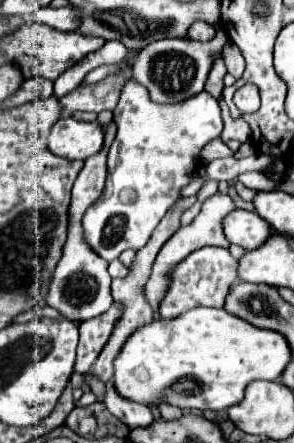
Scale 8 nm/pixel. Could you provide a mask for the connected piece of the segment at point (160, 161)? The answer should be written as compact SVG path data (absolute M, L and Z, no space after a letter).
M133 79L123 85L113 115L119 131L107 159L107 183L101 197L85 211L81 219L85 243L105 261L117 259L125 249L141 249L151 239L153 229L159 225L167 209L177 199L181 199L181 187L199 175L197 163L203 145L219 137L223 131L219 103L211 95L207 95L207 91L201 91L199 95L195 95L195 99L189 99L179 107L159 107L159 103L151 103L151 99L147 99L147 91L143 91L143 87L139 87L139 83L135 83Z

